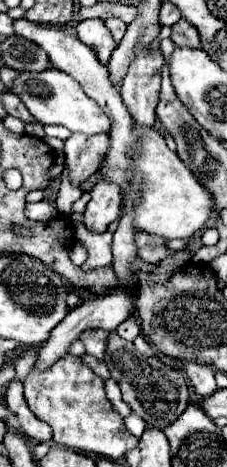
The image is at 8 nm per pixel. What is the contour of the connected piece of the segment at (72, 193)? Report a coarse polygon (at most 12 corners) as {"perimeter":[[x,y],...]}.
{"perimeter":[[69,169],[61,174],[55,201],[58,212],[70,214],[71,206],[81,197],[79,187],[72,184]]}

